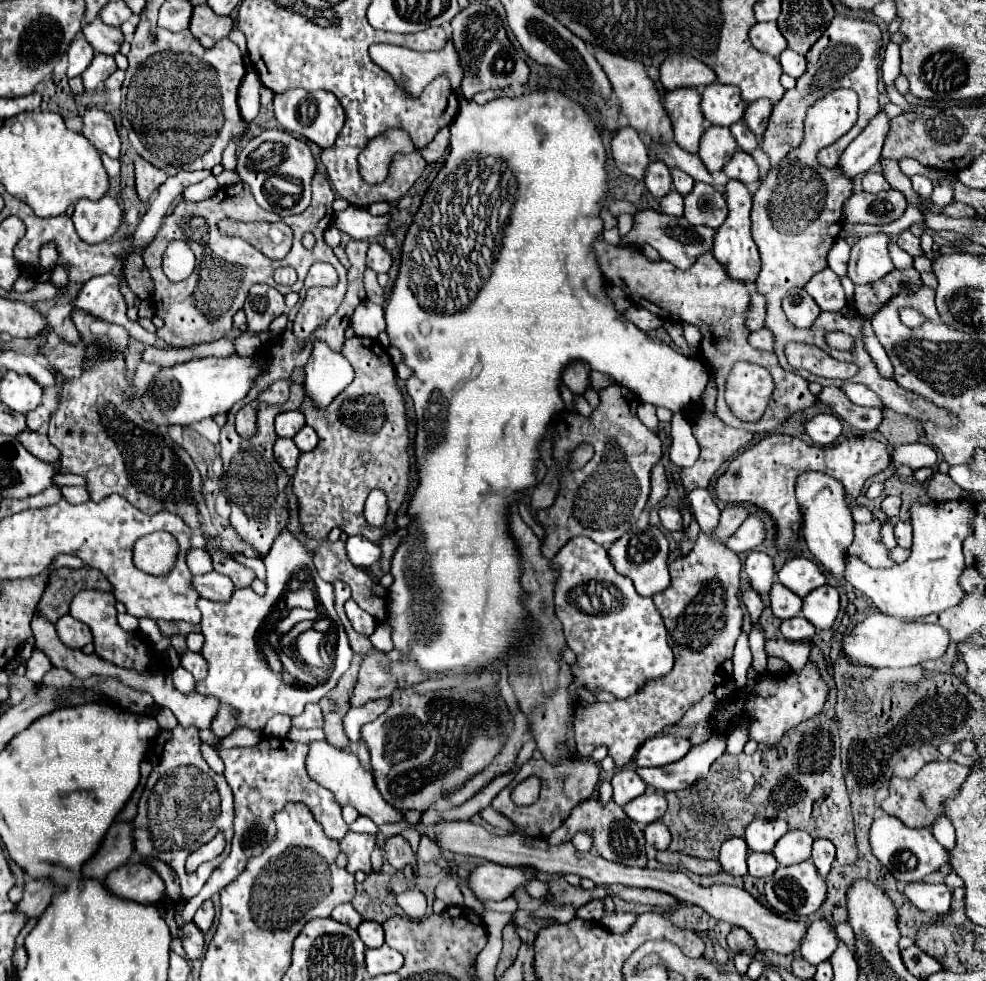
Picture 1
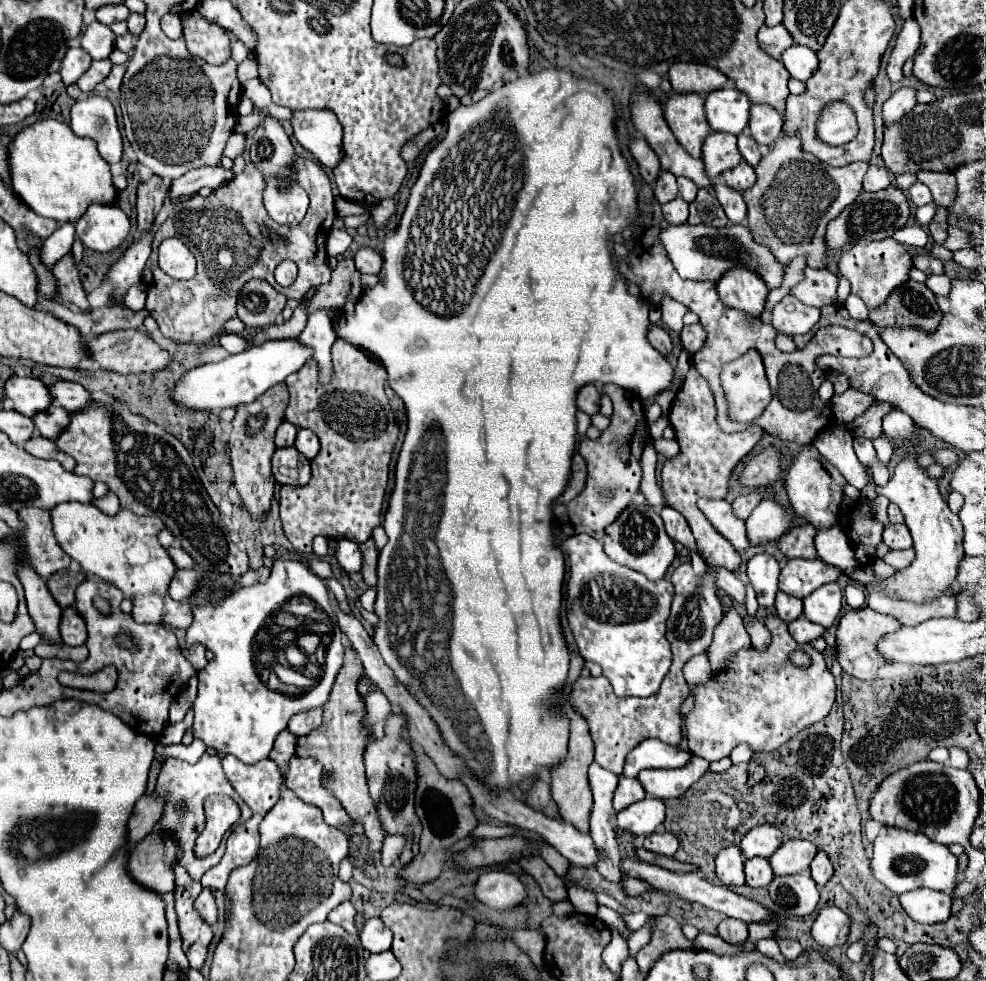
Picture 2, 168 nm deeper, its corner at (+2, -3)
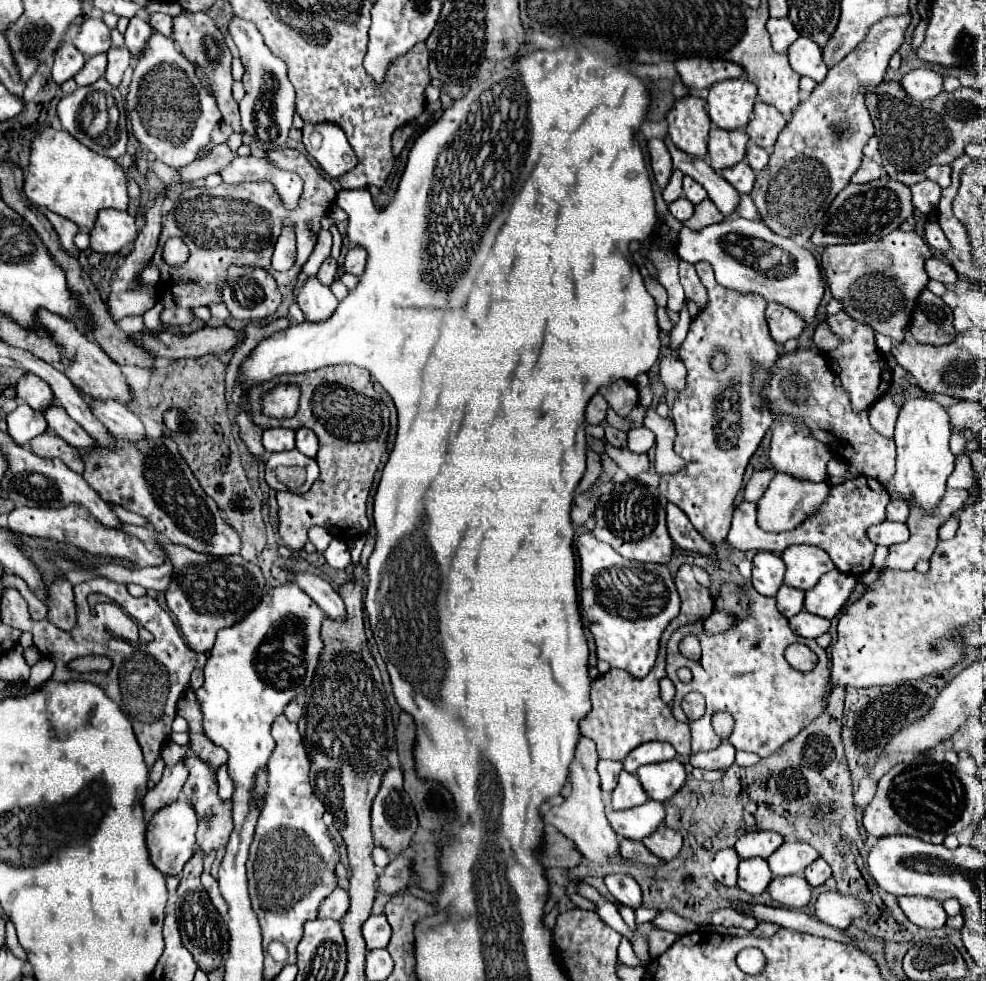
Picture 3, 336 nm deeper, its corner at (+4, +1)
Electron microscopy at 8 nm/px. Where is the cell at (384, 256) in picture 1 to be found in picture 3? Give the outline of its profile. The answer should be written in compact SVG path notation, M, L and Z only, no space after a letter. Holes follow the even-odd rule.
M352 248L346 254L346 262L344 262L344 270L350 274L360 276L366 270L366 260L368 260L368 252L364 248Z

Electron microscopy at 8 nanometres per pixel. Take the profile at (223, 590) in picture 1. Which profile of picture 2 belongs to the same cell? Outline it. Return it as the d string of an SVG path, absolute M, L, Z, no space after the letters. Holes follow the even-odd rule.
M194 568L176 570L174 580L170 582L170 588L168 588L170 598L172 598L172 600L180 600L180 602L184 602L186 598L192 596L192 592L196 592L196 588L198 588L198 580L200 580L200 576L198 576L198 572L196 572Z

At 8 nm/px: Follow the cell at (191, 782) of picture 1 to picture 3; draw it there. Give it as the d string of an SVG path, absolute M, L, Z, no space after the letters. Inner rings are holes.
M190 754L184 760L184 766L188 768L188 780L182 788L182 794L186 800L194 806L196 816L198 816L198 832L196 832L196 846L208 856L210 852L216 852L220 848L226 848L228 838L234 830L232 822L232 800L222 800L218 796L218 782L216 782L216 770L212 768L210 762L204 762L196 754Z

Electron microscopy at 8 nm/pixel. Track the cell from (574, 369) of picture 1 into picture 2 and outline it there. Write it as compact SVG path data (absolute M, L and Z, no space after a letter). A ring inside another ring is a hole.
M586 384L578 392L578 410L586 412L588 416L600 412L600 392L598 392L598 388L594 384Z

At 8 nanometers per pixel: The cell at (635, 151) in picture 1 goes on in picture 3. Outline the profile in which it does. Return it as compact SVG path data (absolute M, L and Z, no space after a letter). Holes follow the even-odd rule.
M650 138L648 140L648 154L650 154L652 174L658 182L658 186L664 188L664 184L668 182L668 178L672 174L672 160L670 160L670 154L668 154L668 150L662 144L660 138Z

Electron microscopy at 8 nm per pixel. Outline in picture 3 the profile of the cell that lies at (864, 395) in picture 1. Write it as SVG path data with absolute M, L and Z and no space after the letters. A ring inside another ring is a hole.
M914 398L900 408L894 442L898 448L896 474L890 486L910 504L926 514L936 514L936 508L946 492L946 478L954 470L954 454L948 448L950 440L950 420L946 408L928 398Z

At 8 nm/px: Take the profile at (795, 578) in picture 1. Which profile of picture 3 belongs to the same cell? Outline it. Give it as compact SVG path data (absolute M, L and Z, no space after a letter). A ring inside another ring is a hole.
M812 546L786 548L782 552L782 560L786 564L784 584L798 590L814 588L822 574L836 568L824 550Z

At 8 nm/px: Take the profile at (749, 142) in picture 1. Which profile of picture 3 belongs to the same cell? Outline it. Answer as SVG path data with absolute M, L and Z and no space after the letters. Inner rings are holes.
M748 144L746 148L746 162L754 172L760 172L768 164L768 152L756 144Z

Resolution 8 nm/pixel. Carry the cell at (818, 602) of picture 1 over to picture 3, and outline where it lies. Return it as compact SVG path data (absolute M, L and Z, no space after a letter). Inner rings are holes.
M832 570L820 578L820 582L806 592L804 608L810 614L822 616L822 618L834 618L840 608L846 604L856 580L850 574Z

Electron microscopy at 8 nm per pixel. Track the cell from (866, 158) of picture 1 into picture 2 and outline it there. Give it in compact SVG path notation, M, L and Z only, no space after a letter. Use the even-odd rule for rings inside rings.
M900 88L896 90L884 104L884 122L896 122L900 120L904 114L908 114L914 106L918 104L916 100L916 90L914 88Z

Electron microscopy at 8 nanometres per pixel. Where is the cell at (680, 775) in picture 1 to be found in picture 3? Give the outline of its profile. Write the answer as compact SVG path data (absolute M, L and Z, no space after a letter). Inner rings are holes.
M678 758L646 764L638 770L638 780L652 800L666 802L682 788L686 780L686 768Z

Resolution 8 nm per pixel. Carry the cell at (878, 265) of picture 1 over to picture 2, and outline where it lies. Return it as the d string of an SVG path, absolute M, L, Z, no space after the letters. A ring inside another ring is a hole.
M894 238L870 242L864 246L856 244L850 250L844 250L842 258L838 260L838 274L850 282L852 294L862 298L862 302L868 308L880 308L886 302L886 296L890 296L894 288L900 288L910 278L908 276L910 268L912 268L912 254L906 250L906 246L896 242Z

